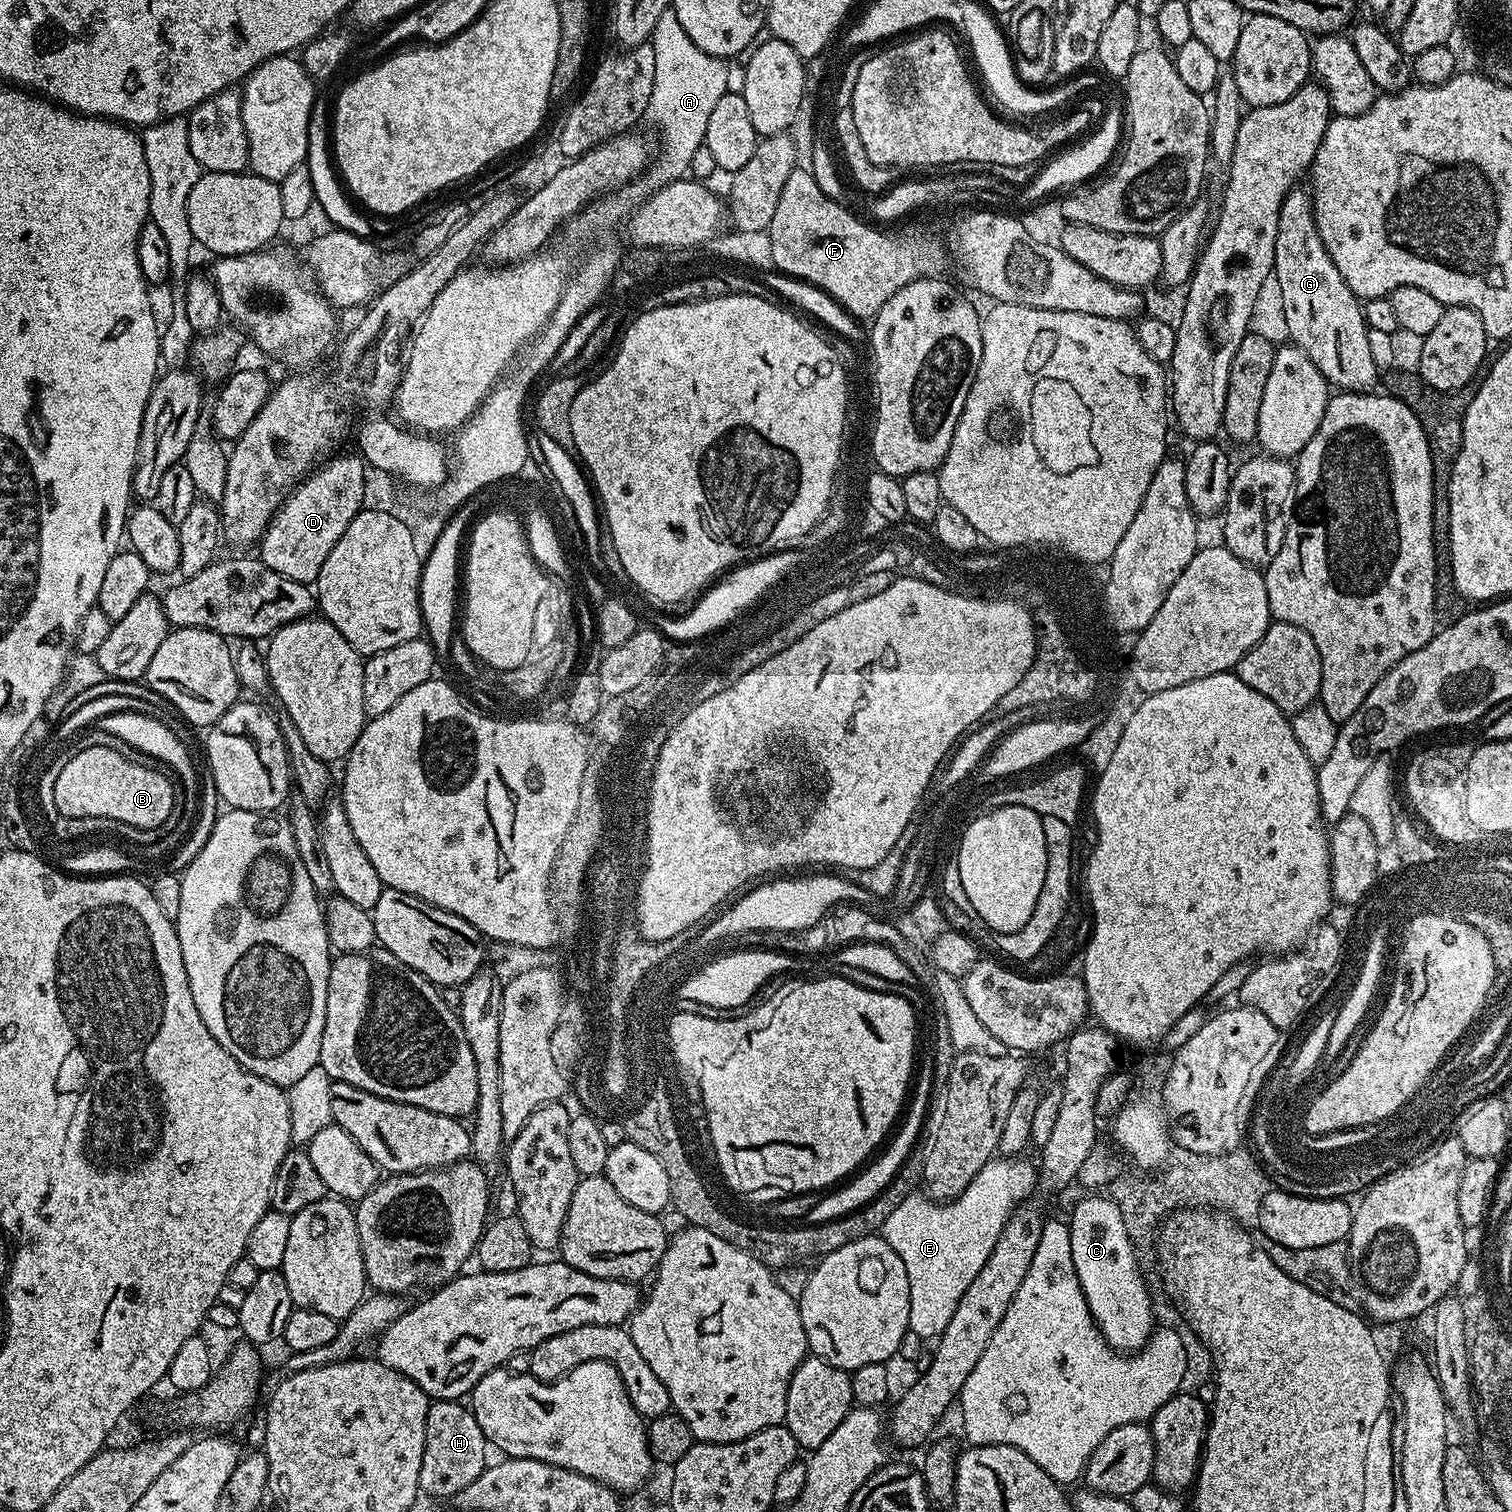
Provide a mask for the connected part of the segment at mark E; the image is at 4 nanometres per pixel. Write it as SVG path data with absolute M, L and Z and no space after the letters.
M993 1157L955 1199L935 1201L915 1192L883 1222L880 1235L902 1259L910 1283L909 1331L921 1339L932 1340L944 1332L967 1287L994 1250L1013 1209L1025 1201L1037 1184L1035 1165L1024 1159Z

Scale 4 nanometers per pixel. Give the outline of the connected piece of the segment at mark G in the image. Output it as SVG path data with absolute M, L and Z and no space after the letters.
M1292 187L1286 194L1286 198L1280 207L1278 214L1278 238L1274 242L1274 258L1276 259L1276 267L1274 269L1274 284L1280 287L1280 308L1284 311L1284 324L1288 327L1288 336L1295 347L1300 348L1310 358L1310 362L1314 362L1314 366L1318 366L1318 370L1327 378L1329 385L1336 390L1347 390L1349 392L1362 392L1371 389L1372 383L1377 383L1378 370L1374 366L1374 357L1370 354L1370 338L1368 337L1368 324L1364 321L1364 310L1361 301L1350 290L1350 286L1346 286L1346 282L1342 278L1342 274L1338 274L1338 266L1334 266L1334 262L1330 258L1330 254L1326 250L1326 246L1322 242L1322 238L1318 234L1318 226L1316 225L1316 215L1312 209L1312 194L1307 187Z

